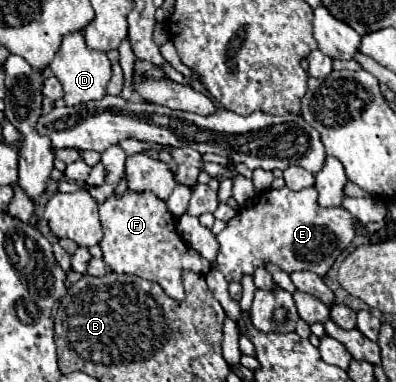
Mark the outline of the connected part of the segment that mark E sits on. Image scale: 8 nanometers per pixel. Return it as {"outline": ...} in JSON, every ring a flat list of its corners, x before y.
{"outline":[[288,187,270,189,258,195,254,205,242,207,228,223,226,227,216,235,216,241,220,245,214,267,226,277,226,281,240,281,244,275,252,275,256,267,266,267,268,263,278,265,284,273,294,271,312,271,320,277,326,275,326,271,334,265,336,257,350,245,354,239,354,227,352,227,352,215,344,207,318,207,316,203,318,193,314,187,292,191]]}

